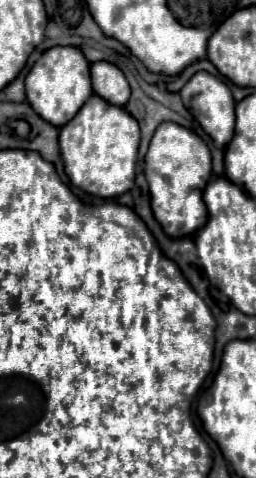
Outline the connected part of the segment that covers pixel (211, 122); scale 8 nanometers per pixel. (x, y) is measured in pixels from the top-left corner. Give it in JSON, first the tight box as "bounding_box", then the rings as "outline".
{"bounding_box":[179,72,235,148],"outline":[[[195,72],[193,78],[181,88],[179,94],[183,98],[183,104],[201,124],[201,128],[213,138],[215,146],[225,148],[229,144],[229,140],[233,136],[233,128],[235,128],[235,100],[233,100],[227,84],[209,72]]]}

